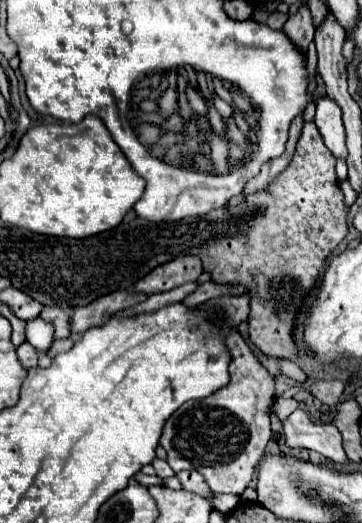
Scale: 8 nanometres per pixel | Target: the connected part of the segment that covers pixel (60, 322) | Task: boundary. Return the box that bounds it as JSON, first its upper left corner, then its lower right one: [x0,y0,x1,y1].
[41,307,71,339]

